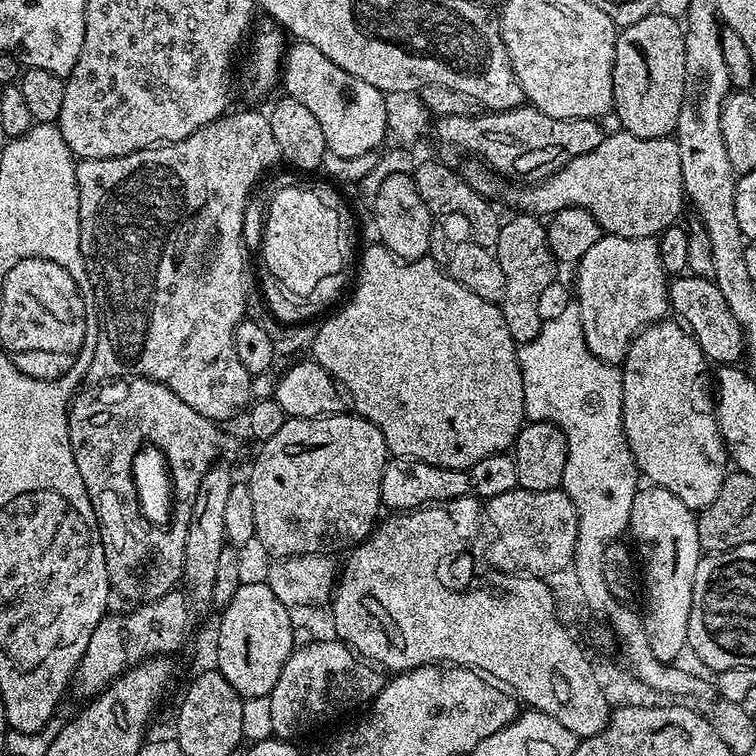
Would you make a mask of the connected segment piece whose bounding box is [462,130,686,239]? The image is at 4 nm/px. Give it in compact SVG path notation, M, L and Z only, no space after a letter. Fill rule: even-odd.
M616 130L613 136L612 133L605 135L603 142L594 146L590 154L566 162L566 166L539 182L509 183L479 159L472 158L467 162L469 164L462 168L462 175L470 187L478 190L478 194L497 198L505 191L505 202L513 204L517 213L541 218L551 218L554 213L567 208L581 208L594 214L601 229L609 236L659 237L679 221L676 219L680 211L686 208L682 158L678 158L675 139L666 136L638 138L629 132Z

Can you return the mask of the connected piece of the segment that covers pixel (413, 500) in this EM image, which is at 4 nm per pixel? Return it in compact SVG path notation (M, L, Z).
M508 454L482 458L482 462L478 462L473 468L467 470L435 468L432 464L421 460L392 458L389 459L382 474L380 503L385 509L392 508L388 510L396 514L413 512L416 508L423 508L429 504L453 500L469 494L477 498L506 494L506 490L514 490L518 487L517 478L516 461Z

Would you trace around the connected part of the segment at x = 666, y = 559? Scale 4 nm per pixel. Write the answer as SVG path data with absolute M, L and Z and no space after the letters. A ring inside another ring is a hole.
M655 486L641 487L634 498L634 506L630 506L628 532L632 536L631 543L642 569L642 623L652 656L658 658L661 664L679 661L679 656L688 648L694 574L702 558L696 518L697 513L688 508L682 498L674 498L670 490Z

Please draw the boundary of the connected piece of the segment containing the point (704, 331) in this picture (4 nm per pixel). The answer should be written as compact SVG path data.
M681 274L668 285L668 302L675 319L691 332L705 357L716 366L732 366L745 355L744 331L739 322L730 314L722 290L718 290L715 280L707 276Z

